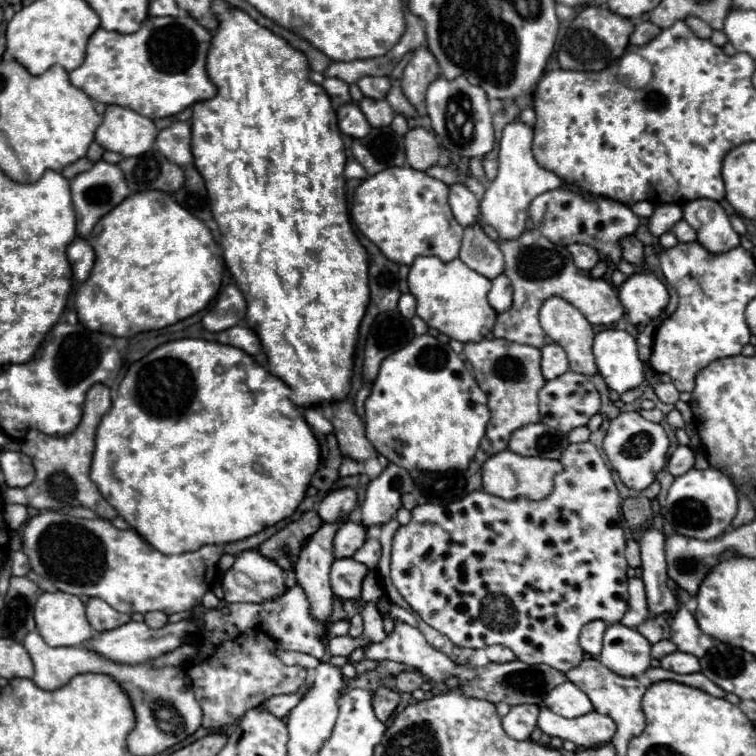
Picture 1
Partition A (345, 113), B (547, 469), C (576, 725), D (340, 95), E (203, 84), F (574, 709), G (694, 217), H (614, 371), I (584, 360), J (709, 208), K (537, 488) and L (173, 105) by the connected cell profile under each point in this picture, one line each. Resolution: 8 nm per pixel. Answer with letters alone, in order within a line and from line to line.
A
B K
C
D
E L
F
G J
H
I

